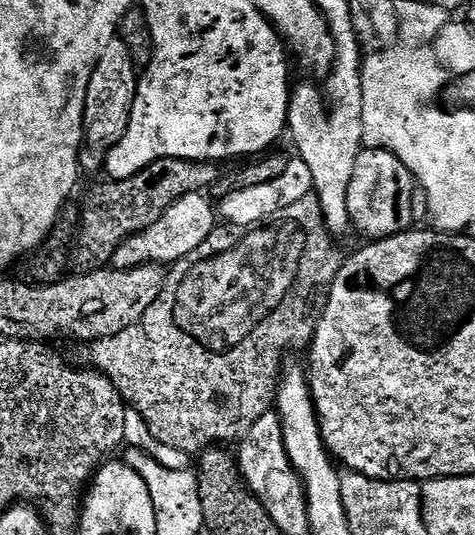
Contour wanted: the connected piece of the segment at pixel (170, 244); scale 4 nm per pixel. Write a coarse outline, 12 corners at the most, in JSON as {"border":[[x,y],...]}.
{"border":[[203,193],[169,205],[125,242],[114,268],[164,267],[217,228]]}

